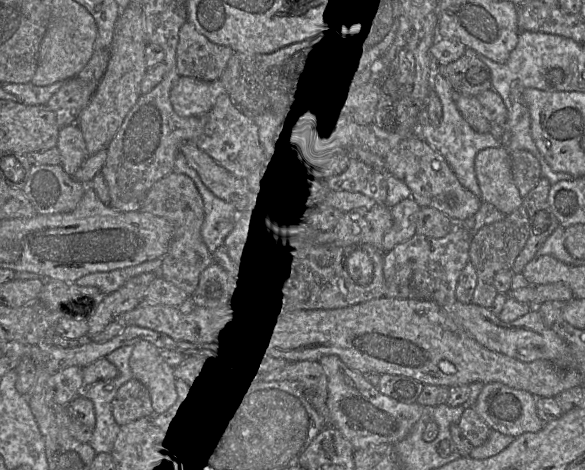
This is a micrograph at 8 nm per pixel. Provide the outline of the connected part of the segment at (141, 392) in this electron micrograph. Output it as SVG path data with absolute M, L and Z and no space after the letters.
M135 379L122 385L112 401L112 414L119 426L140 418L154 417L148 389Z

